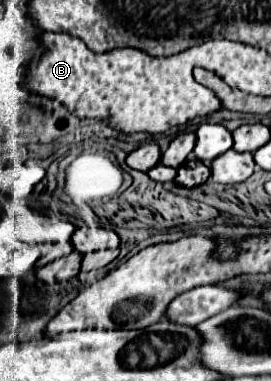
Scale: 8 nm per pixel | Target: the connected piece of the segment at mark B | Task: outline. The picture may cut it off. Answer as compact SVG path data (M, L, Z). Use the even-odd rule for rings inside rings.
M46 32L40 40L46 46L46 54L32 66L28 90L60 100L80 118L102 118L124 132L158 134L218 110L220 100L194 80L192 68L246 64L246 58L240 56L242 43L225 38L207 40L202 46L168 58L152 58L136 48L116 48L96 54L80 38L70 34Z

